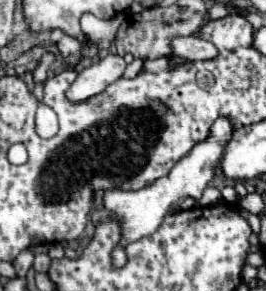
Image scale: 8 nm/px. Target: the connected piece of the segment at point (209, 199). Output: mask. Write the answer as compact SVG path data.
M206 187L206 191L204 191L204 195L202 195L202 199L198 201L202 207L206 205L218 205L218 203L224 203L224 197L222 197L222 193L216 189L216 187Z

